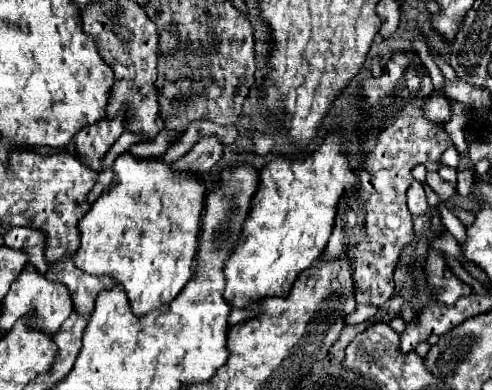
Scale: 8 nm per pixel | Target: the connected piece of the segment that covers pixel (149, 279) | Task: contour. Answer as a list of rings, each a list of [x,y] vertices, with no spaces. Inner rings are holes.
[[[128,152],[120,154],[112,168],[114,182],[110,190],[100,194],[90,212],[78,224],[80,248],[76,250],[74,264],[92,276],[112,276],[114,282],[124,288],[132,312],[142,318],[144,314],[172,302],[192,278],[192,260],[198,246],[200,214],[204,208],[204,182],[192,174],[174,174],[172,166],[158,158],[138,160]]]

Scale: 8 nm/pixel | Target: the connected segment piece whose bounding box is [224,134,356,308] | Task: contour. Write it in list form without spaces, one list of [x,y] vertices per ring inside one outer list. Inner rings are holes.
[[[338,134],[328,136],[328,142],[324,142],[314,154],[308,154],[302,160],[284,160],[284,158],[272,160],[262,170],[258,190],[252,198],[250,214],[242,226],[242,236],[236,242],[232,256],[224,264],[224,278],[226,278],[224,300],[234,308],[248,308],[270,296],[280,296],[280,298],[288,296],[296,278],[304,270],[308,270],[316,258],[322,256],[324,246],[332,232],[336,204],[342,192],[354,184],[356,176],[350,170],[348,156],[342,152],[342,138]]]

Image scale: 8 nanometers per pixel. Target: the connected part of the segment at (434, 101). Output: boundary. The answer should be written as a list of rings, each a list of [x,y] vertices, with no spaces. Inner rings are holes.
[[[434,92],[432,98],[428,98],[428,106],[424,106],[428,118],[432,120],[442,120],[442,122],[448,122],[452,112],[450,112],[450,100],[444,98],[442,94]]]

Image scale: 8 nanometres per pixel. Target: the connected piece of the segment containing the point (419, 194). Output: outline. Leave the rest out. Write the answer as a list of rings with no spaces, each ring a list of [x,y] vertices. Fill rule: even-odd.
[[[414,182],[408,188],[408,210],[414,216],[426,216],[428,214],[428,204],[426,204],[426,196],[424,196],[424,188],[420,182]]]

